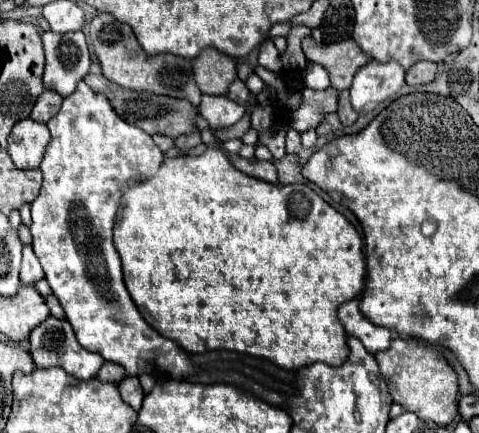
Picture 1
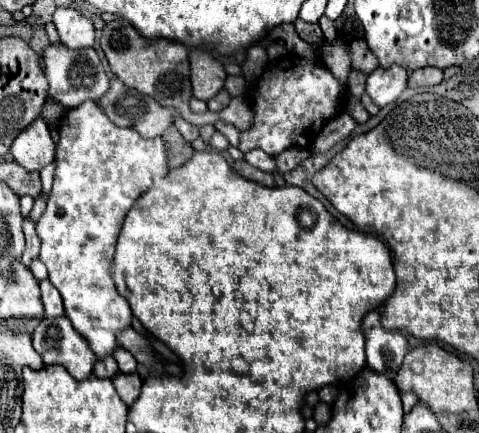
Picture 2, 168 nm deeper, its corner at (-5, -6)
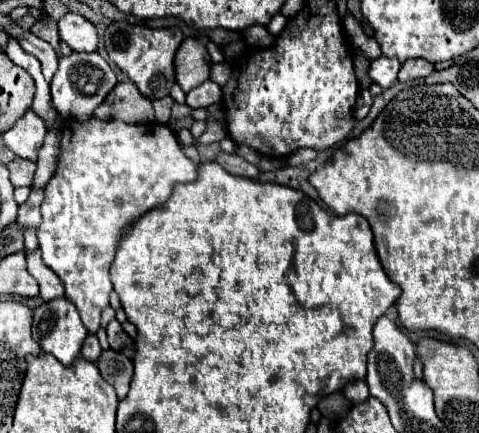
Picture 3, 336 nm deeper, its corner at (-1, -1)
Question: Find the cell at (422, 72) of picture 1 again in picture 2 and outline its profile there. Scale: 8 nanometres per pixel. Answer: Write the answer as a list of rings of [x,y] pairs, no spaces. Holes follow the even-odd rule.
[[[426,66],[426,68],[418,68],[410,74],[408,78],[408,86],[410,88],[422,88],[422,86],[436,86],[442,82],[442,70],[440,68],[432,68],[432,66]]]

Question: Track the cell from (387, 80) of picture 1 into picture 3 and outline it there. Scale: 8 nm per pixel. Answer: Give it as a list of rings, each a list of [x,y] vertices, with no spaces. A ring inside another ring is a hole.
[[[378,57],[370,63],[368,75],[372,79],[372,83],[380,85],[382,89],[388,89],[396,83],[396,75],[400,69],[400,61],[398,59],[388,59],[388,57]]]

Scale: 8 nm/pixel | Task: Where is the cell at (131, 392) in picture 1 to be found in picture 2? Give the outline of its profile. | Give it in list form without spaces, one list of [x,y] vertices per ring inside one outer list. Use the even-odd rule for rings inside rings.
[[[118,372],[112,382],[114,382],[114,388],[126,406],[136,402],[136,396],[140,394],[140,388],[142,388],[142,378],[136,372],[132,372],[132,374]]]

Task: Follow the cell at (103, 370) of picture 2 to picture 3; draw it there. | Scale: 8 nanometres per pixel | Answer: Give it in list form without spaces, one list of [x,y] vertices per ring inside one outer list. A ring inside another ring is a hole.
[[[88,335],[88,337],[84,339],[84,345],[82,345],[80,355],[82,355],[84,359],[96,363],[96,359],[100,357],[100,353],[102,353],[102,347],[100,347],[100,343],[98,343],[98,337],[96,337],[96,335]]]

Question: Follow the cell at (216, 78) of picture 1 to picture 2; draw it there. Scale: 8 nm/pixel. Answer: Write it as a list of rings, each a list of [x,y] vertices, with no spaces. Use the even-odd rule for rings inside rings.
[[[200,48],[190,50],[190,62],[192,62],[192,94],[198,100],[206,102],[224,88],[226,72],[216,58],[212,58],[208,52]]]

